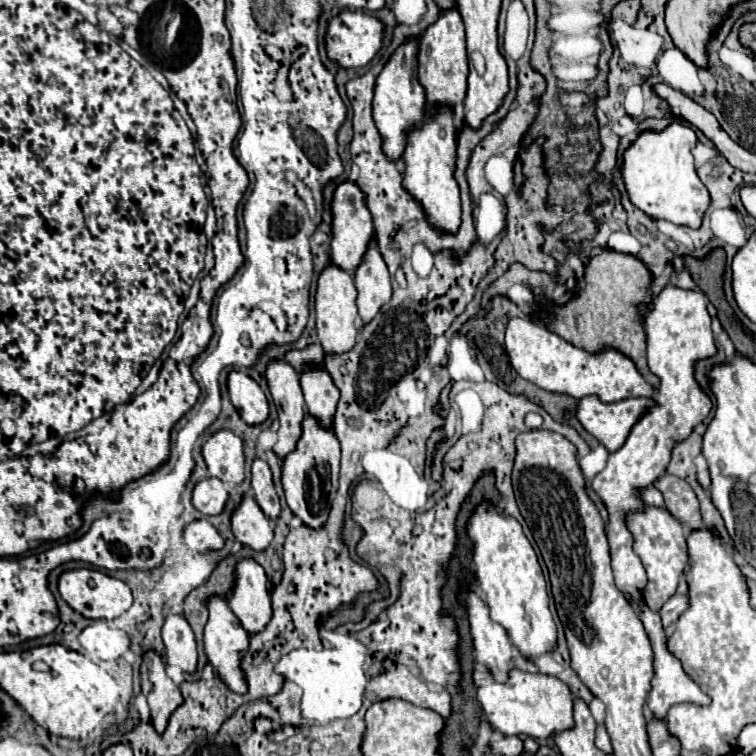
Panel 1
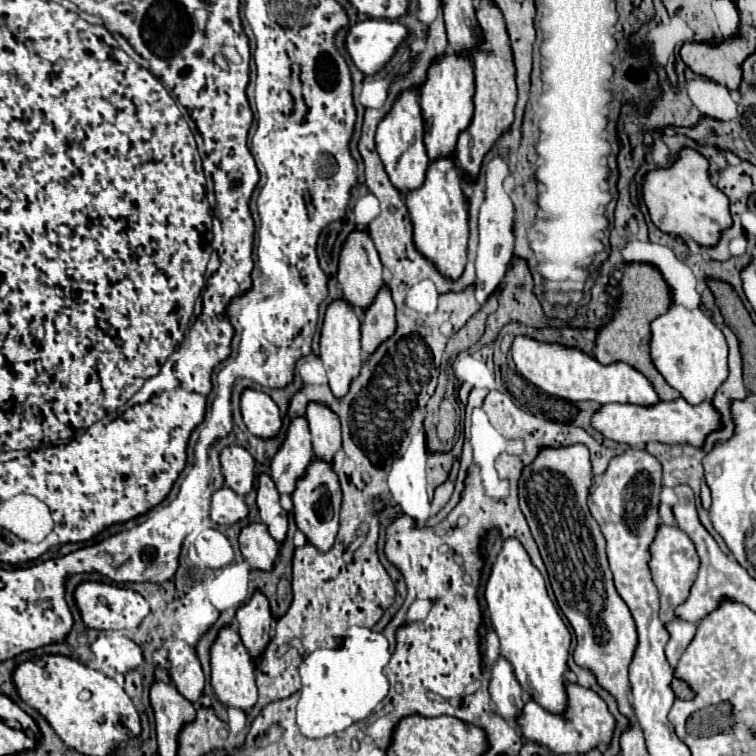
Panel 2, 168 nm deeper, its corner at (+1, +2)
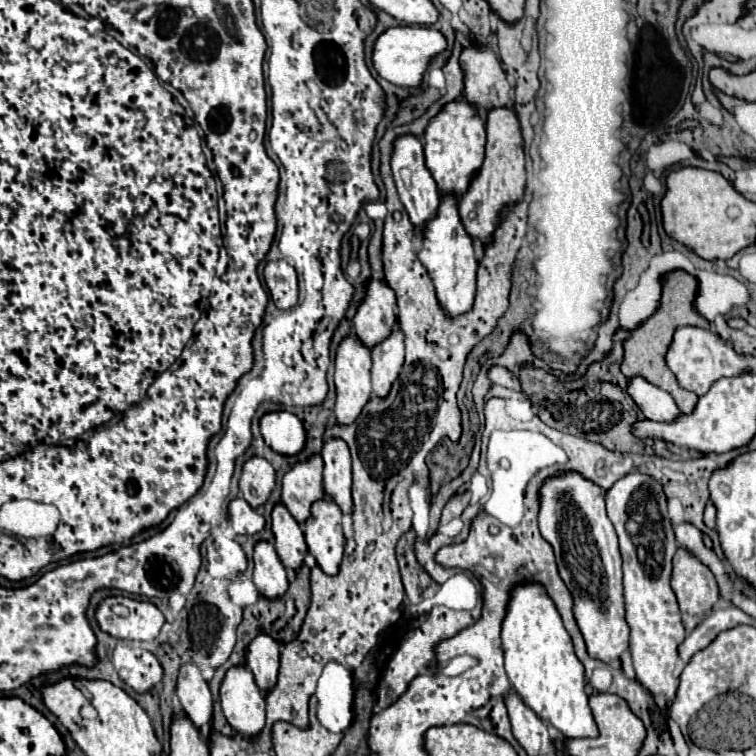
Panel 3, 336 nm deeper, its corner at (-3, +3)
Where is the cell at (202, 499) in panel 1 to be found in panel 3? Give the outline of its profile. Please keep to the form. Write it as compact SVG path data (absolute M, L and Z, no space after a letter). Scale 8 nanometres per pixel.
M235 497L229 501L227 515L229 515L229 523L235 533L253 535L265 527L263 515L259 515L253 507L249 507L249 503L243 497Z

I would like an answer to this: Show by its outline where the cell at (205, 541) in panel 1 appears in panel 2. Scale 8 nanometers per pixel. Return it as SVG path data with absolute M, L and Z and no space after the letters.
M215 528L203 530L197 536L193 546L195 546L195 552L197 552L201 564L205 568L211 568L211 570L217 570L217 568L223 568L223 566L231 564L233 556L235 556L229 540L225 538L225 534L215 530Z

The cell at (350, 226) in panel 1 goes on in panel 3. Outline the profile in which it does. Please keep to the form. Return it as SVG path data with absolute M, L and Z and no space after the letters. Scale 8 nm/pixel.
M371 277L365 283L365 297L353 317L355 335L365 347L373 347L381 341L381 337L389 335L389 329L395 323L397 315L393 289L385 281Z

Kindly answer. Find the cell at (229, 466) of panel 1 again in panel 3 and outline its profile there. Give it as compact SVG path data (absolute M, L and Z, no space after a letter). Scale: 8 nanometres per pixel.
M251 457L243 463L239 491L253 509L267 501L273 487L275 487L275 471L263 457Z

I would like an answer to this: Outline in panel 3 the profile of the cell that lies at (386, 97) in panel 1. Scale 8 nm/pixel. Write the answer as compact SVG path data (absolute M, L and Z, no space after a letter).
M405 133L399 135L393 141L393 149L391 149L391 171L393 171L393 179L401 197L401 203L405 205L409 219L413 221L415 227L425 225L425 221L429 217L433 217L433 213L437 211L439 205L439 187L431 175L431 171L425 165L425 157L423 157L423 143L417 135Z

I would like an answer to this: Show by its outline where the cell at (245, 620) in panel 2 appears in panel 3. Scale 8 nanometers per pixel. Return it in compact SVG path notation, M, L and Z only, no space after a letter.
M257 633L257 637L247 647L247 667L255 675L255 683L267 693L279 671L279 645L269 633Z

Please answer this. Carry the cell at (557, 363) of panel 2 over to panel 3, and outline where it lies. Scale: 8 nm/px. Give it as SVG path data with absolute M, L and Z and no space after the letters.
M631 377L627 381L627 393L647 419L673 421L673 417L679 415L673 397L667 391L651 385L645 377Z

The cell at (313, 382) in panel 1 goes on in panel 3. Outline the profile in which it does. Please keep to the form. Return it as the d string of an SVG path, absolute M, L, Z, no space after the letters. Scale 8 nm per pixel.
M333 437L323 441L323 485L325 493L341 507L343 513L351 511L351 457L343 439Z

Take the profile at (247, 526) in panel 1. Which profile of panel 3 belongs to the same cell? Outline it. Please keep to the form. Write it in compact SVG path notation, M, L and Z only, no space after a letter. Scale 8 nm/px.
M257 541L253 549L253 583L259 591L259 595L267 599L275 599L287 591L289 579L287 579L287 569L281 563L275 547L271 541Z

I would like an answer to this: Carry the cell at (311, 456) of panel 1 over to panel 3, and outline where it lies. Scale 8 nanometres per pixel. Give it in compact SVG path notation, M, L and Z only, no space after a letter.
M323 497L311 505L311 517L305 521L305 541L317 565L333 575L339 569L343 557L343 529L341 529L341 509L331 497Z

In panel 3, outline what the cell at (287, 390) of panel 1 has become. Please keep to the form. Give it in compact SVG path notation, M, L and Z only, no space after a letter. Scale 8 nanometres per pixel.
M309 455L305 461L297 461L285 475L281 487L281 501L297 523L305 523L309 517L309 505L323 497L323 459L321 455Z

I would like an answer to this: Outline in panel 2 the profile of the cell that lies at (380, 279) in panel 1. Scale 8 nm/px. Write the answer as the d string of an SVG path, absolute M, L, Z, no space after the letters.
M383 288L369 310L363 314L361 322L361 346L365 354L373 354L385 338L393 336L393 330L397 330L395 322L395 304L391 300L391 292Z

